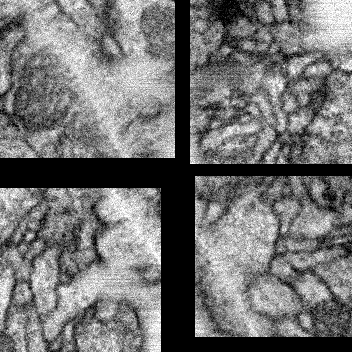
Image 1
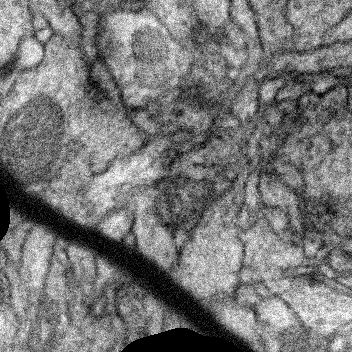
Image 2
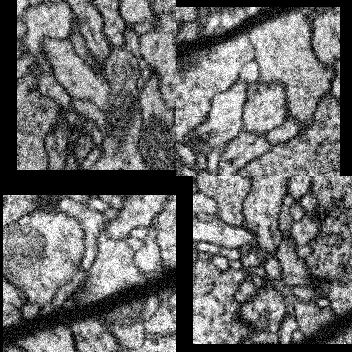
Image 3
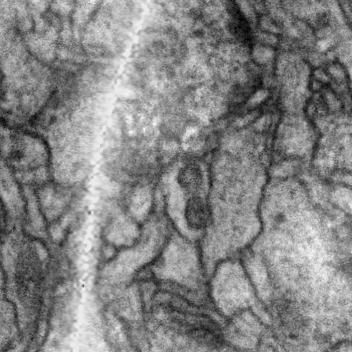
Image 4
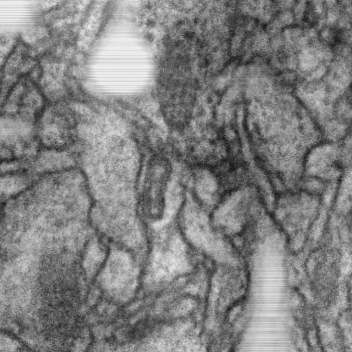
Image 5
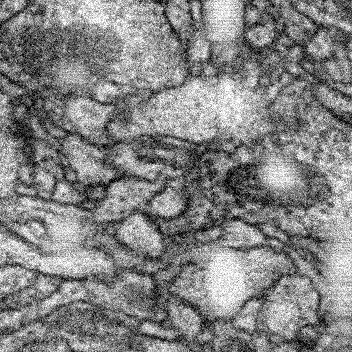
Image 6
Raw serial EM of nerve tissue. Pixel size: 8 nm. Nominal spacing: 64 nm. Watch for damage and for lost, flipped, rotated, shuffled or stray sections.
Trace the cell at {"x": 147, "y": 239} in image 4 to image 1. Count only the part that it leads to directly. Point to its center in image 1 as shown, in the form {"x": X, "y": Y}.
{"x": 75, "y": 299}

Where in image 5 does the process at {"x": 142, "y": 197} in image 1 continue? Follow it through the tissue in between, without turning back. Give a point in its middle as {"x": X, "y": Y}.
{"x": 163, "y": 263}

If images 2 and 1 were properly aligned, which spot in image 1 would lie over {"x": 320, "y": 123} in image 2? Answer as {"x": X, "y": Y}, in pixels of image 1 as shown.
{"x": 347, "y": 101}

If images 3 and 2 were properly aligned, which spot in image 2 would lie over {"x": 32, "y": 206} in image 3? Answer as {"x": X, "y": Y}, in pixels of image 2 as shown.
{"x": 143, "y": 7}

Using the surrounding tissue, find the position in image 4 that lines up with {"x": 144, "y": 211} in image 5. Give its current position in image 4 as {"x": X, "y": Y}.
{"x": 205, "y": 221}

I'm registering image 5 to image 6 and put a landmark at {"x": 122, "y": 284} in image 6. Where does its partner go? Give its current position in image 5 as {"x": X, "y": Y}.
{"x": 287, "y": 224}

